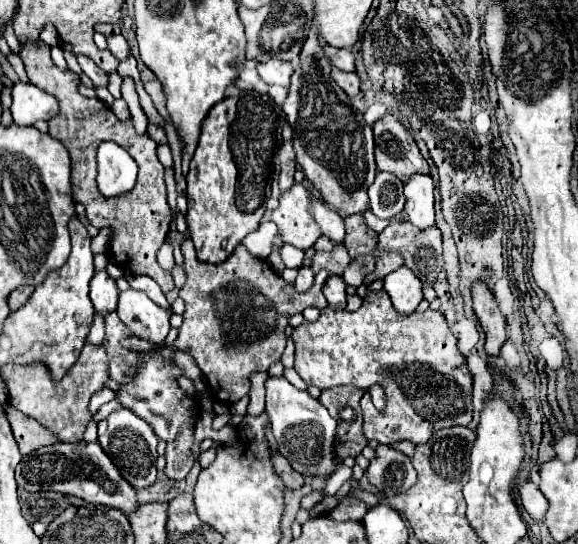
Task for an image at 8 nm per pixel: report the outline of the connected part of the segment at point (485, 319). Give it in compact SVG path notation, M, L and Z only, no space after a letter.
M476 281L472 287L472 301L474 301L474 313L486 333L486 353L488 355L498 355L500 353L500 335L504 335L506 341L506 329L504 329L504 317L498 311L496 299L490 293L490 289L482 283Z

